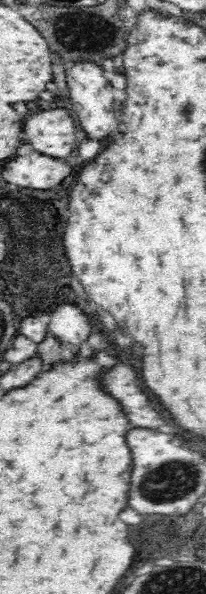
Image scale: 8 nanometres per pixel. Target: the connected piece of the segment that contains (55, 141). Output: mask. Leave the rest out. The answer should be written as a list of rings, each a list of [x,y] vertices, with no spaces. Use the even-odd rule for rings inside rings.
[[[63,107],[31,115],[25,121],[25,133],[37,151],[51,157],[63,159],[77,147],[75,123]]]

